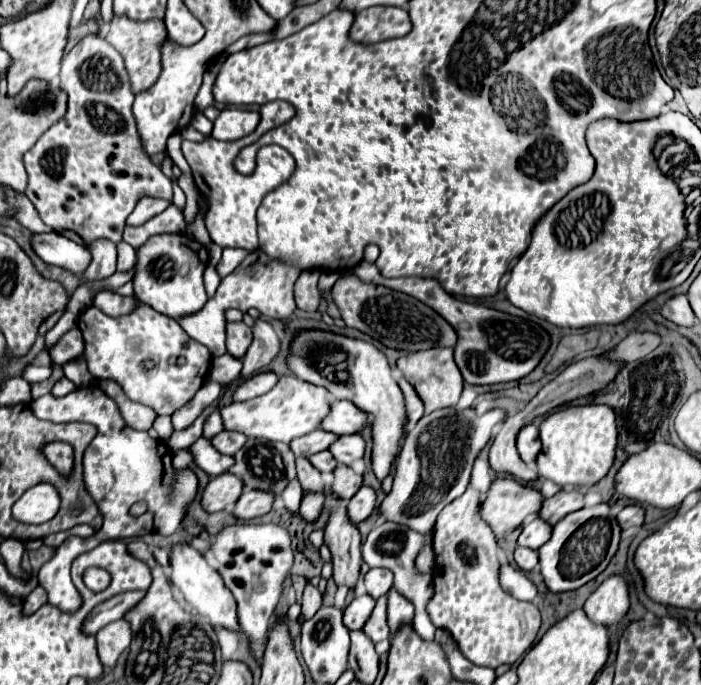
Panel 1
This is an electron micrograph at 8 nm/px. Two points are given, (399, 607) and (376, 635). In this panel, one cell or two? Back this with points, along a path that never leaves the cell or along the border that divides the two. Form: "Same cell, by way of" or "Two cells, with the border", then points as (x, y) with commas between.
Two cells, with the border (388, 595), (387, 618), (391, 629), (391, 636)

